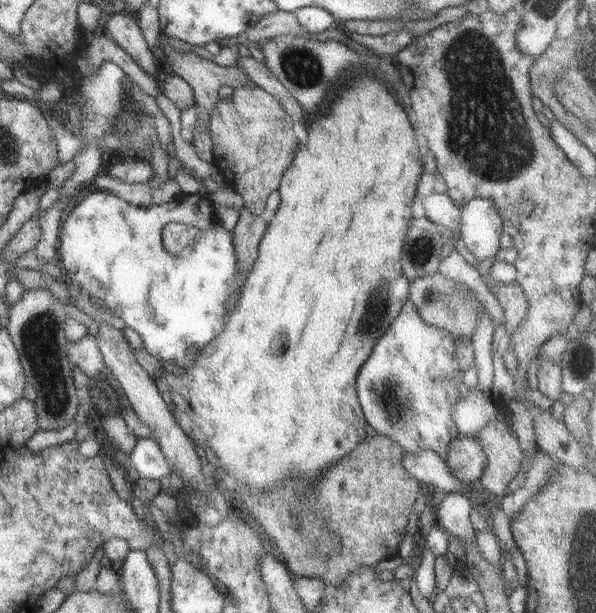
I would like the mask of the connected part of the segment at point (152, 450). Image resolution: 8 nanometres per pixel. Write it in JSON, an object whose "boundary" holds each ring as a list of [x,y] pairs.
{"boundary":[[[140,437],[129,453],[130,469],[134,478],[161,480],[172,473],[166,454],[151,437]]]}

